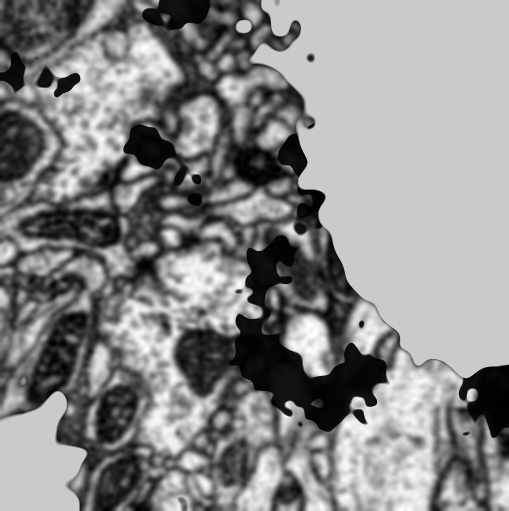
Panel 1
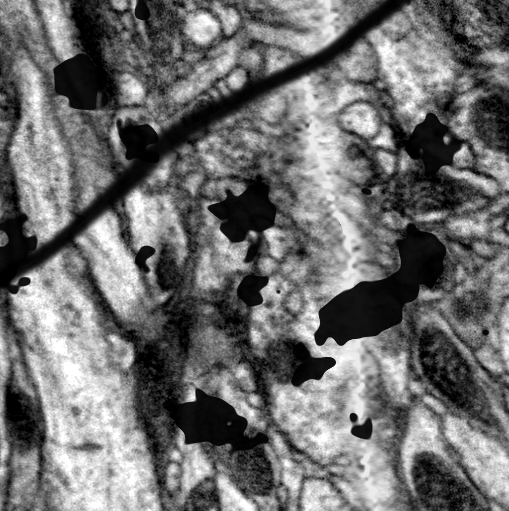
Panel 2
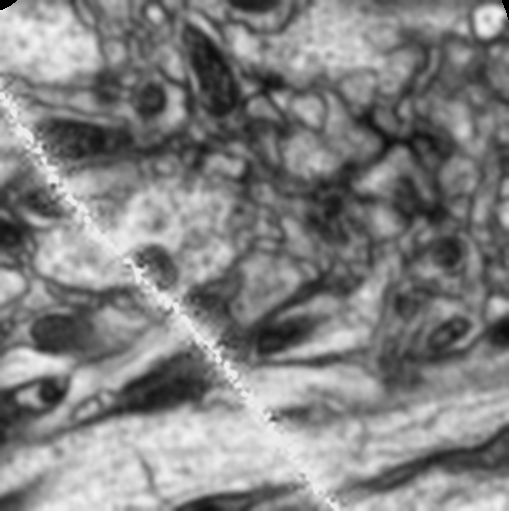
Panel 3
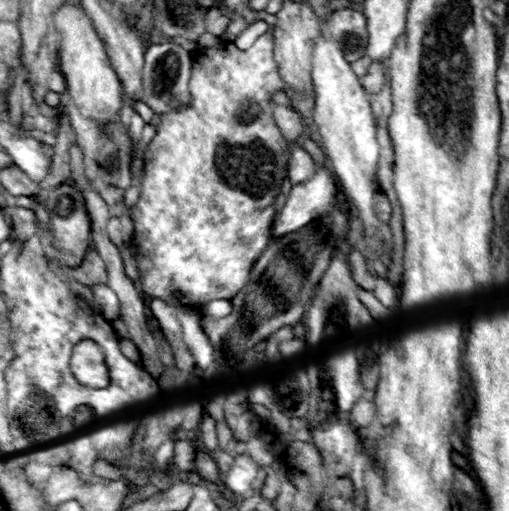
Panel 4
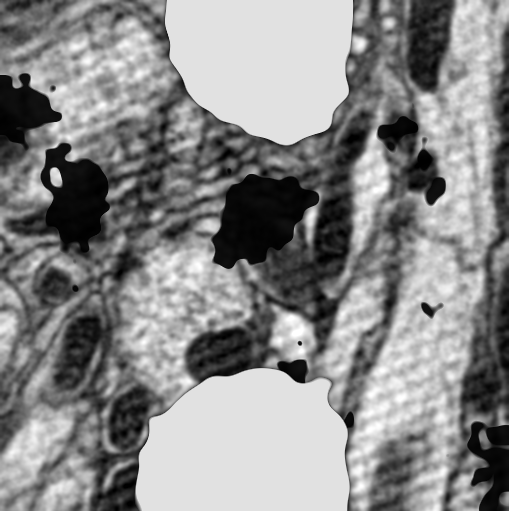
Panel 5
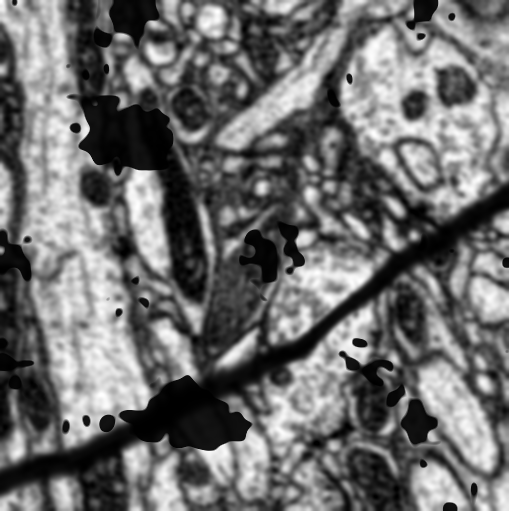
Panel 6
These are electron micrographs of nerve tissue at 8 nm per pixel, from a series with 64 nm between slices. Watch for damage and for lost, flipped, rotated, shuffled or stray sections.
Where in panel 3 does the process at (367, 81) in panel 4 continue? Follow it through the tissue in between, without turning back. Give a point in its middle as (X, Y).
(87, 410)

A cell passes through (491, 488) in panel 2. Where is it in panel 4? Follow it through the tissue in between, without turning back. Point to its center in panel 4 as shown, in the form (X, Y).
(93, 87)

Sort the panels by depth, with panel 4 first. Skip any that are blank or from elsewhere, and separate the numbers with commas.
4, 6, 5, 1, 3, 2

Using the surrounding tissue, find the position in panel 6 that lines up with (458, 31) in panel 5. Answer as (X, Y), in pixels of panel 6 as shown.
(57, 43)

